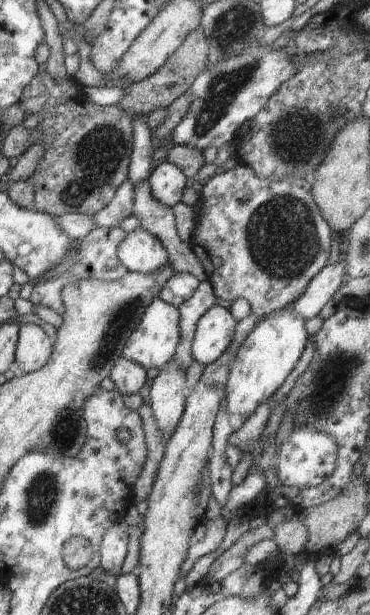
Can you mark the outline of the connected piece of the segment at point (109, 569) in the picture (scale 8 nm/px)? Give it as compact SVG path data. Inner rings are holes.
M113 523L100 544L100 565L106 574L119 576L121 564L127 556L127 543L130 528L127 523Z

